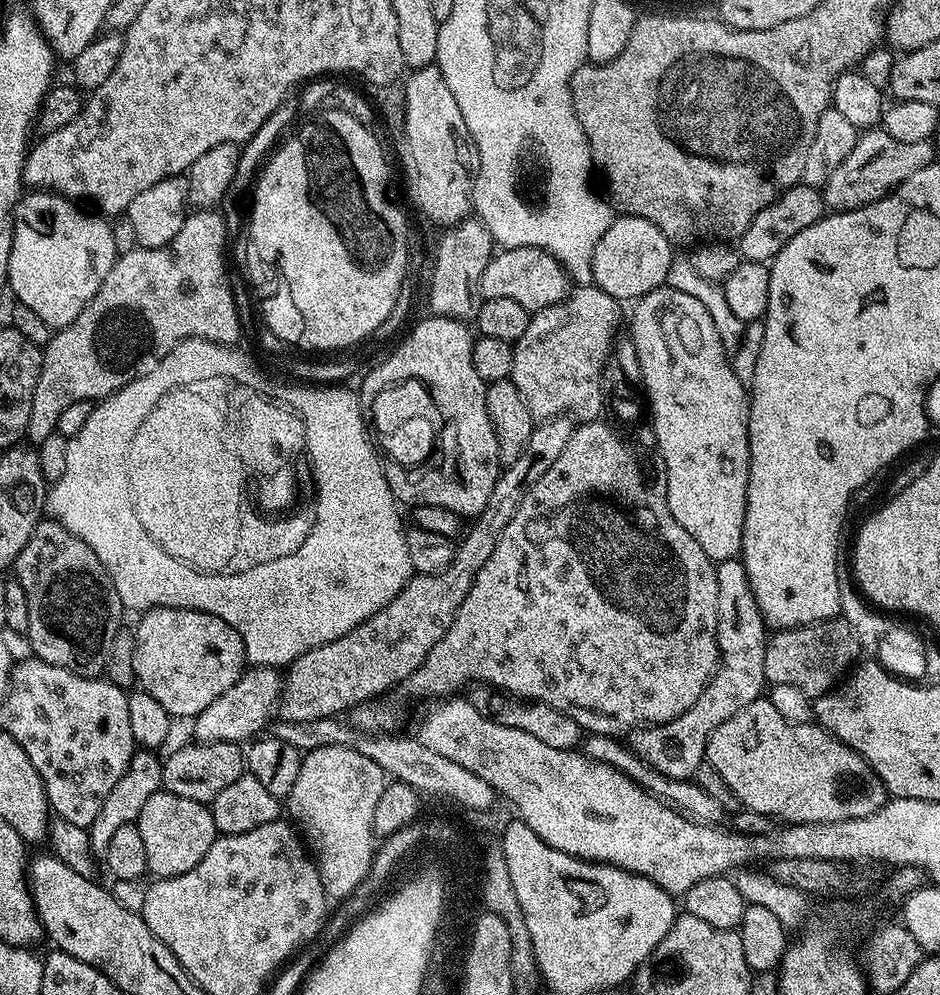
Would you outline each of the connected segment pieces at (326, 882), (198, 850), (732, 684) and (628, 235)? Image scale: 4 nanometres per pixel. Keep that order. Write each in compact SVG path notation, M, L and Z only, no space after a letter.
M347 744L322 746L303 757L298 782L286 798L286 812L310 849L324 893L339 902L366 878L372 865L374 809L382 798L386 777L378 762L370 762L366 754L358 754Z
M163 790L154 793L146 806L142 806L142 814L136 819L135 826L146 846L148 872L156 878L194 870L194 866L206 858L206 850L210 850L218 835L209 805L190 802L190 798L178 798L178 794Z
M739 558L721 560L716 564L718 578L718 626L716 645L720 651L719 667L702 690L696 705L686 714L665 724L634 728L627 733L626 743L638 758L642 758L654 770L675 780L692 780L700 764L705 763L708 739L726 718L734 718L738 710L761 699L764 678L765 644L770 635L764 623L758 602L750 590L750 578Z
M617 215L606 234L602 234L598 246L594 246L592 284L615 300L635 302L655 288L665 287L673 257L672 241L654 226L654 222L641 216Z

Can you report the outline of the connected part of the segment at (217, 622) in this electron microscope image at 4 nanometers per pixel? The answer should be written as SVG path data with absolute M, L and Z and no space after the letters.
M150 608L139 620L140 625L134 628L136 684L173 718L202 714L246 671L238 630L214 614L185 608Z

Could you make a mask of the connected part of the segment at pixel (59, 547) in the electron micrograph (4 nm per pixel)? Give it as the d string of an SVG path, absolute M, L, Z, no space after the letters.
M51 518L41 519L40 525L30 534L30 542L22 546L14 565L15 583L22 586L30 610L30 626L26 639L32 643L35 659L45 660L54 666L62 666L79 676L100 678L104 676L104 667L110 654L112 639L121 631L120 615L126 612L114 590L107 570L98 562L98 554L82 542L66 526Z

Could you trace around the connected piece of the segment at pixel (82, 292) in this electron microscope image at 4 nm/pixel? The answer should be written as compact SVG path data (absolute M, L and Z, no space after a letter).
M28 190L12 212L8 288L19 303L30 306L53 330L70 326L82 314L118 255L111 223L103 215L91 216L80 208L67 196Z

